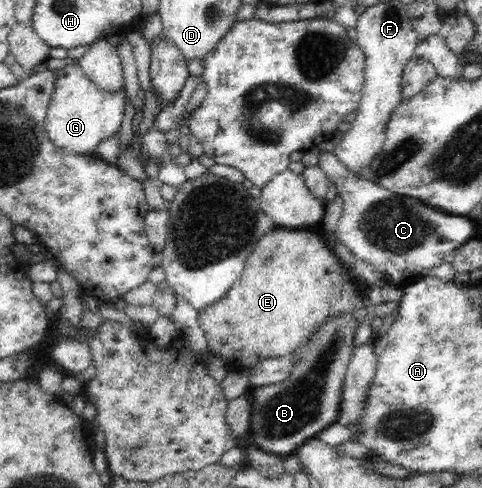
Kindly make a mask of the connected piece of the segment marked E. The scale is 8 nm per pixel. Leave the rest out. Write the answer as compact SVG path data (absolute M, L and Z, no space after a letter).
M277 227L257 241L253 252L247 257L241 278L227 294L215 304L197 312L199 325L212 355L223 357L229 366L251 368L267 358L292 355L330 317L350 312L361 323L368 314L384 319L396 310L397 301L383 301L377 306L363 305L353 281L352 272L339 261L324 234L313 234L306 228Z

